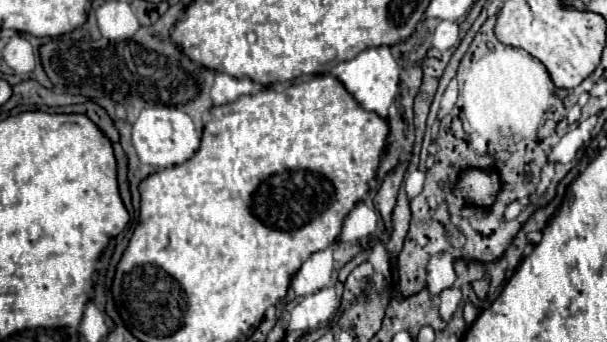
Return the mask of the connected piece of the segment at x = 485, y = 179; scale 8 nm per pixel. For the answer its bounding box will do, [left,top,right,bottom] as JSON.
[457,171,499,207]

